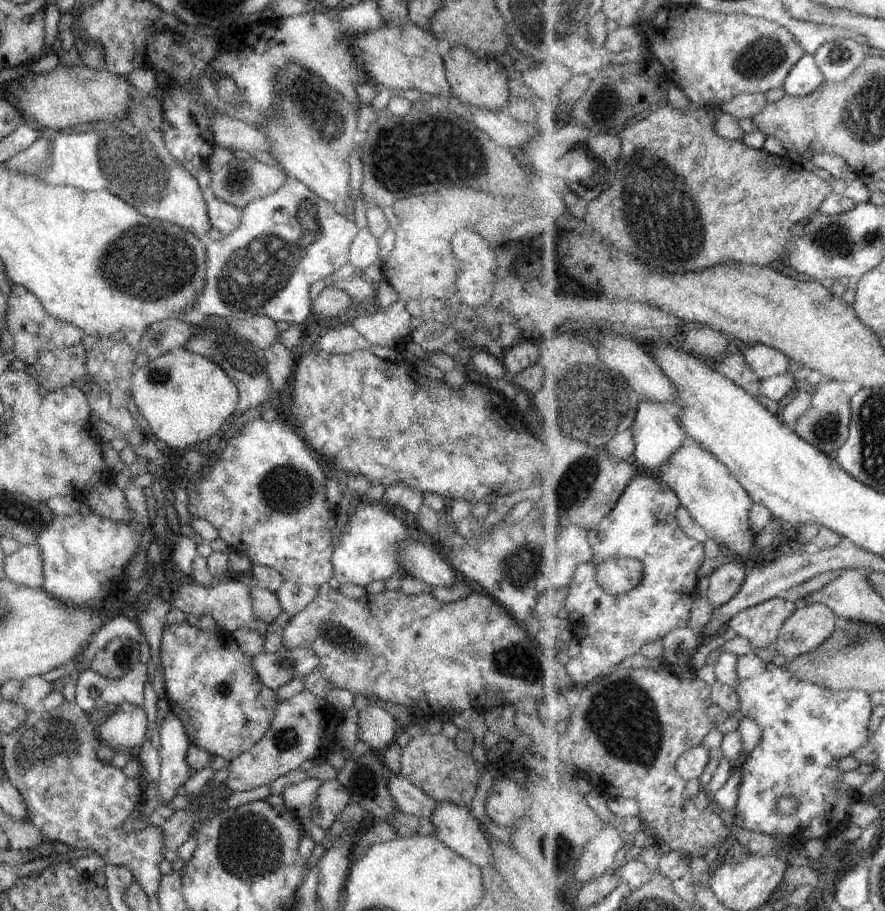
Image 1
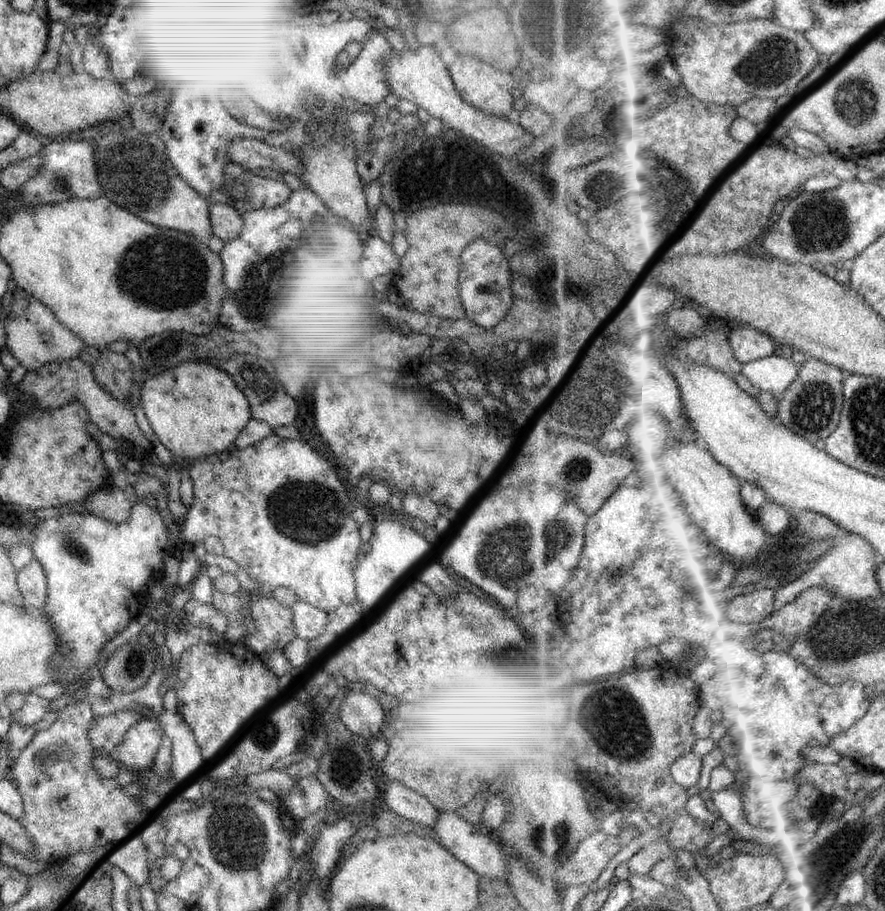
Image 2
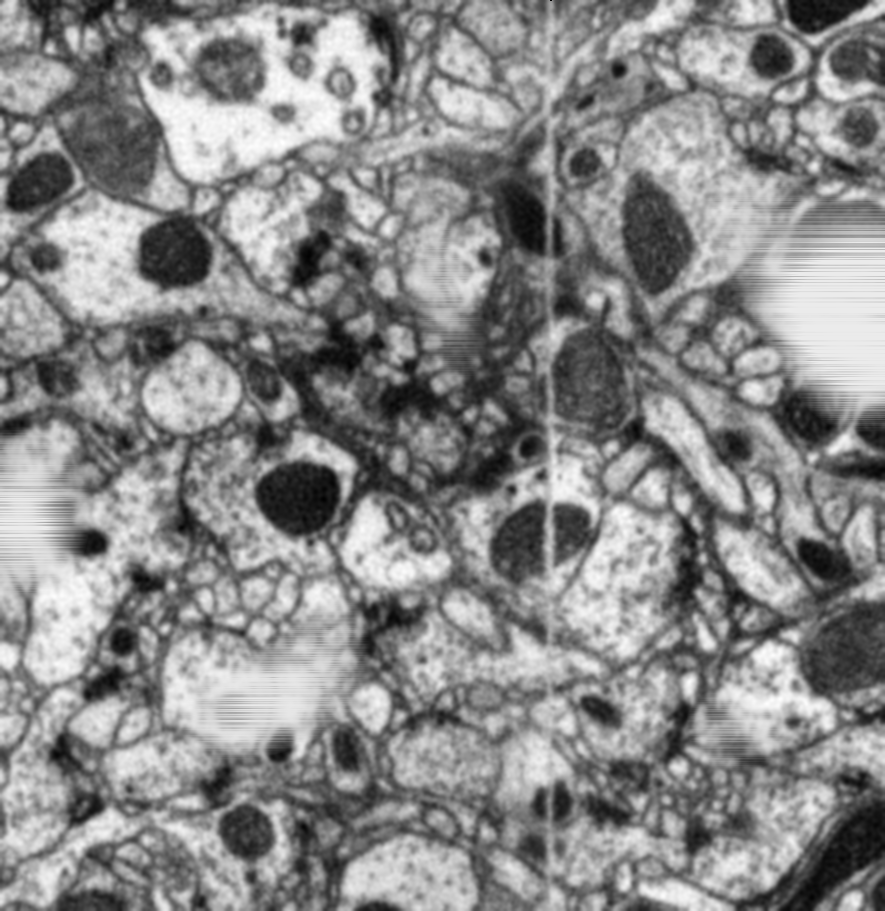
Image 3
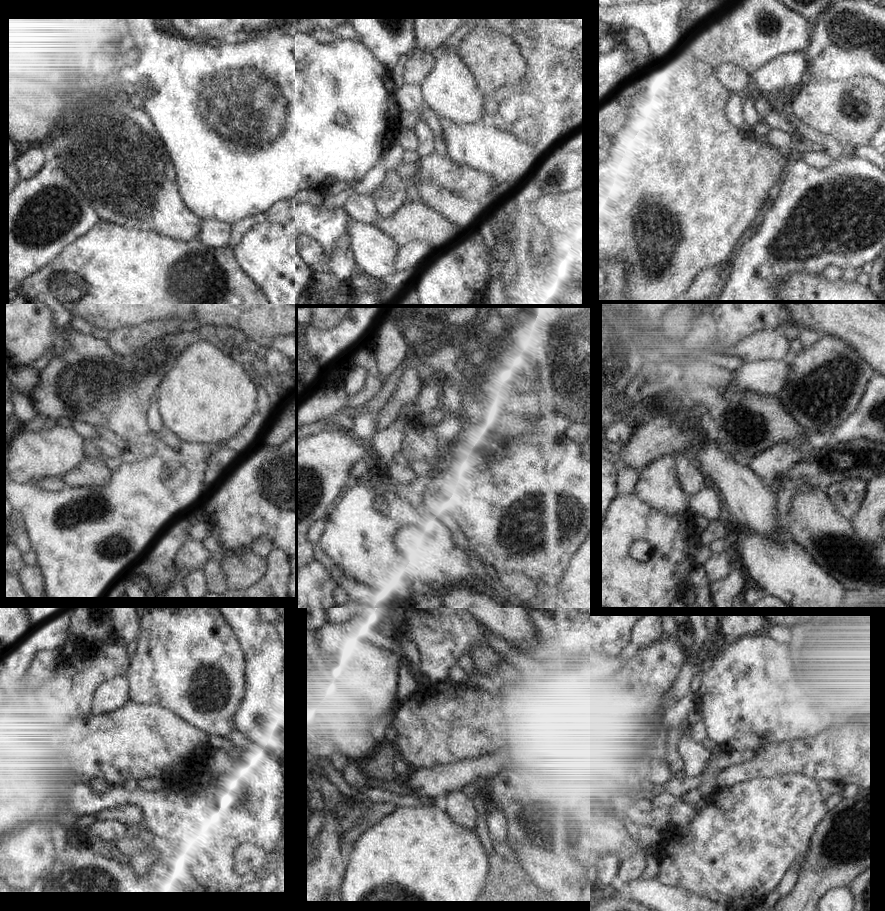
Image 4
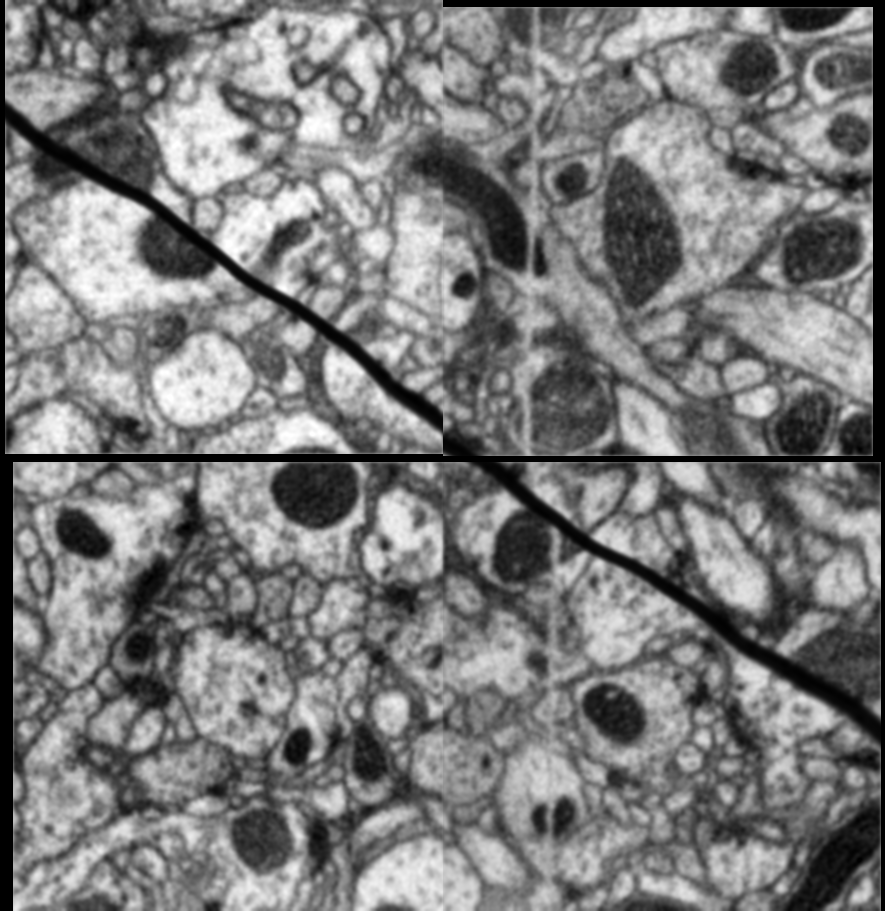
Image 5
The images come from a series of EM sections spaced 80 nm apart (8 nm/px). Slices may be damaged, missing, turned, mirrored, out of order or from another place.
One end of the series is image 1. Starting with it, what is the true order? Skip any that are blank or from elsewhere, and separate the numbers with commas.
1, 2, 5, 3, 4

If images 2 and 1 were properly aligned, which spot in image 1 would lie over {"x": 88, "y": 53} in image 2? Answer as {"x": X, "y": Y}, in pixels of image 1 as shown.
{"x": 83, "y": 43}

